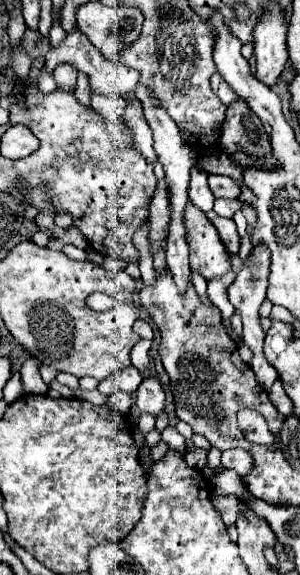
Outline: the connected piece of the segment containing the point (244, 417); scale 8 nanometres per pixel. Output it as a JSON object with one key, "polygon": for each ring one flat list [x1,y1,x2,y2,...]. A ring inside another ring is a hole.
{"polygon":[[239,411,237,415,237,425,243,431,243,435,247,439,251,439,251,443,257,445,273,445,277,443,277,435,273,435,267,427,267,423,263,419,253,419,253,411]]}

